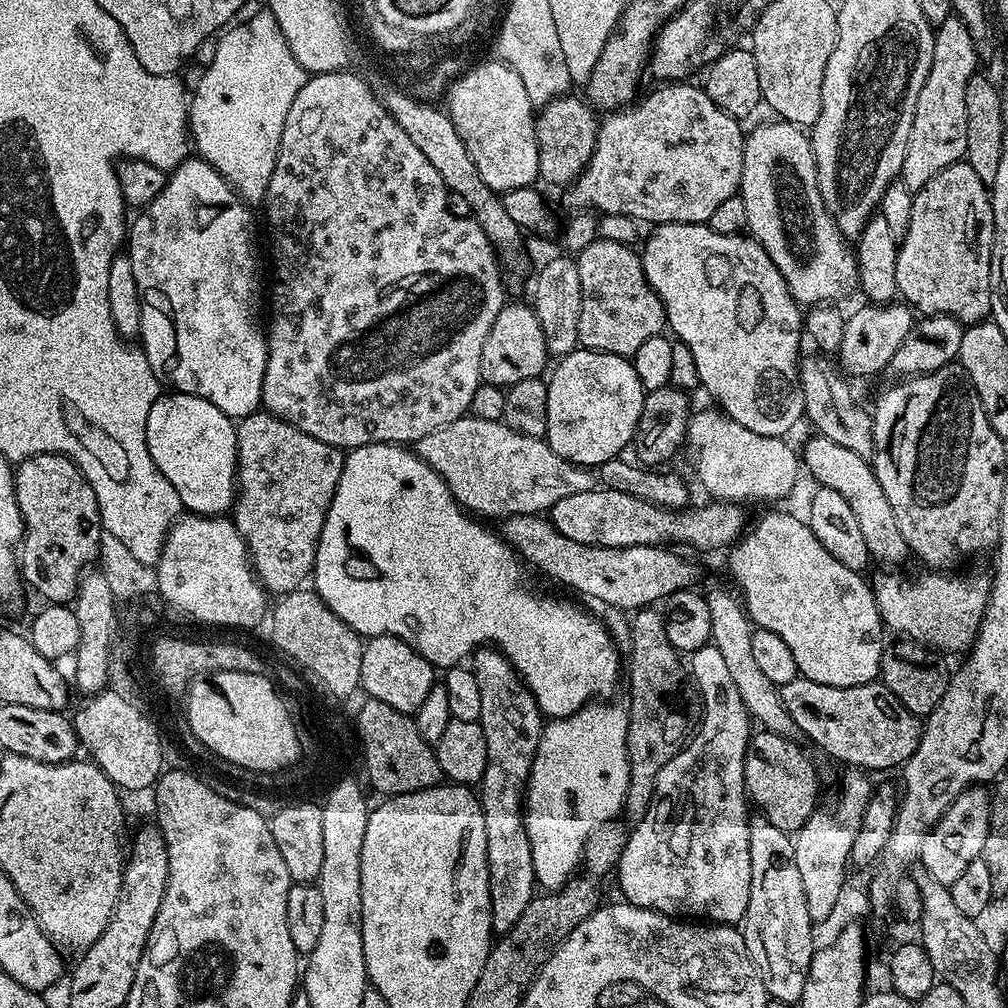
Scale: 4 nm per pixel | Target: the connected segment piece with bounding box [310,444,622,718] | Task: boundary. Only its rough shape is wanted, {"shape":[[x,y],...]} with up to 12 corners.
{"shape":[[411,447],[344,457],[310,577],[440,670],[495,646],[545,717],[622,680],[603,622]]}

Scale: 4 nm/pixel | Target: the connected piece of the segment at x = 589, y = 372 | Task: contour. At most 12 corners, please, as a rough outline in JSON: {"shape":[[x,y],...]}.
{"shape":[[577,347],[547,377],[558,458],[633,443],[646,395],[627,356]]}

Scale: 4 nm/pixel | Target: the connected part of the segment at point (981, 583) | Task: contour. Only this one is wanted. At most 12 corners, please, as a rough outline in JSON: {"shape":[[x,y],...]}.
{"shape":[[924,570],[875,581],[885,629],[967,653],[987,571]]}

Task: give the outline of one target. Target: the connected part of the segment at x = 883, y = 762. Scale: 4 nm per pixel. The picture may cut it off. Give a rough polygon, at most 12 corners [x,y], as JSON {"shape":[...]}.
{"shape":[[880,682],[779,687],[797,731],[856,770],[896,769],[919,717]]}

